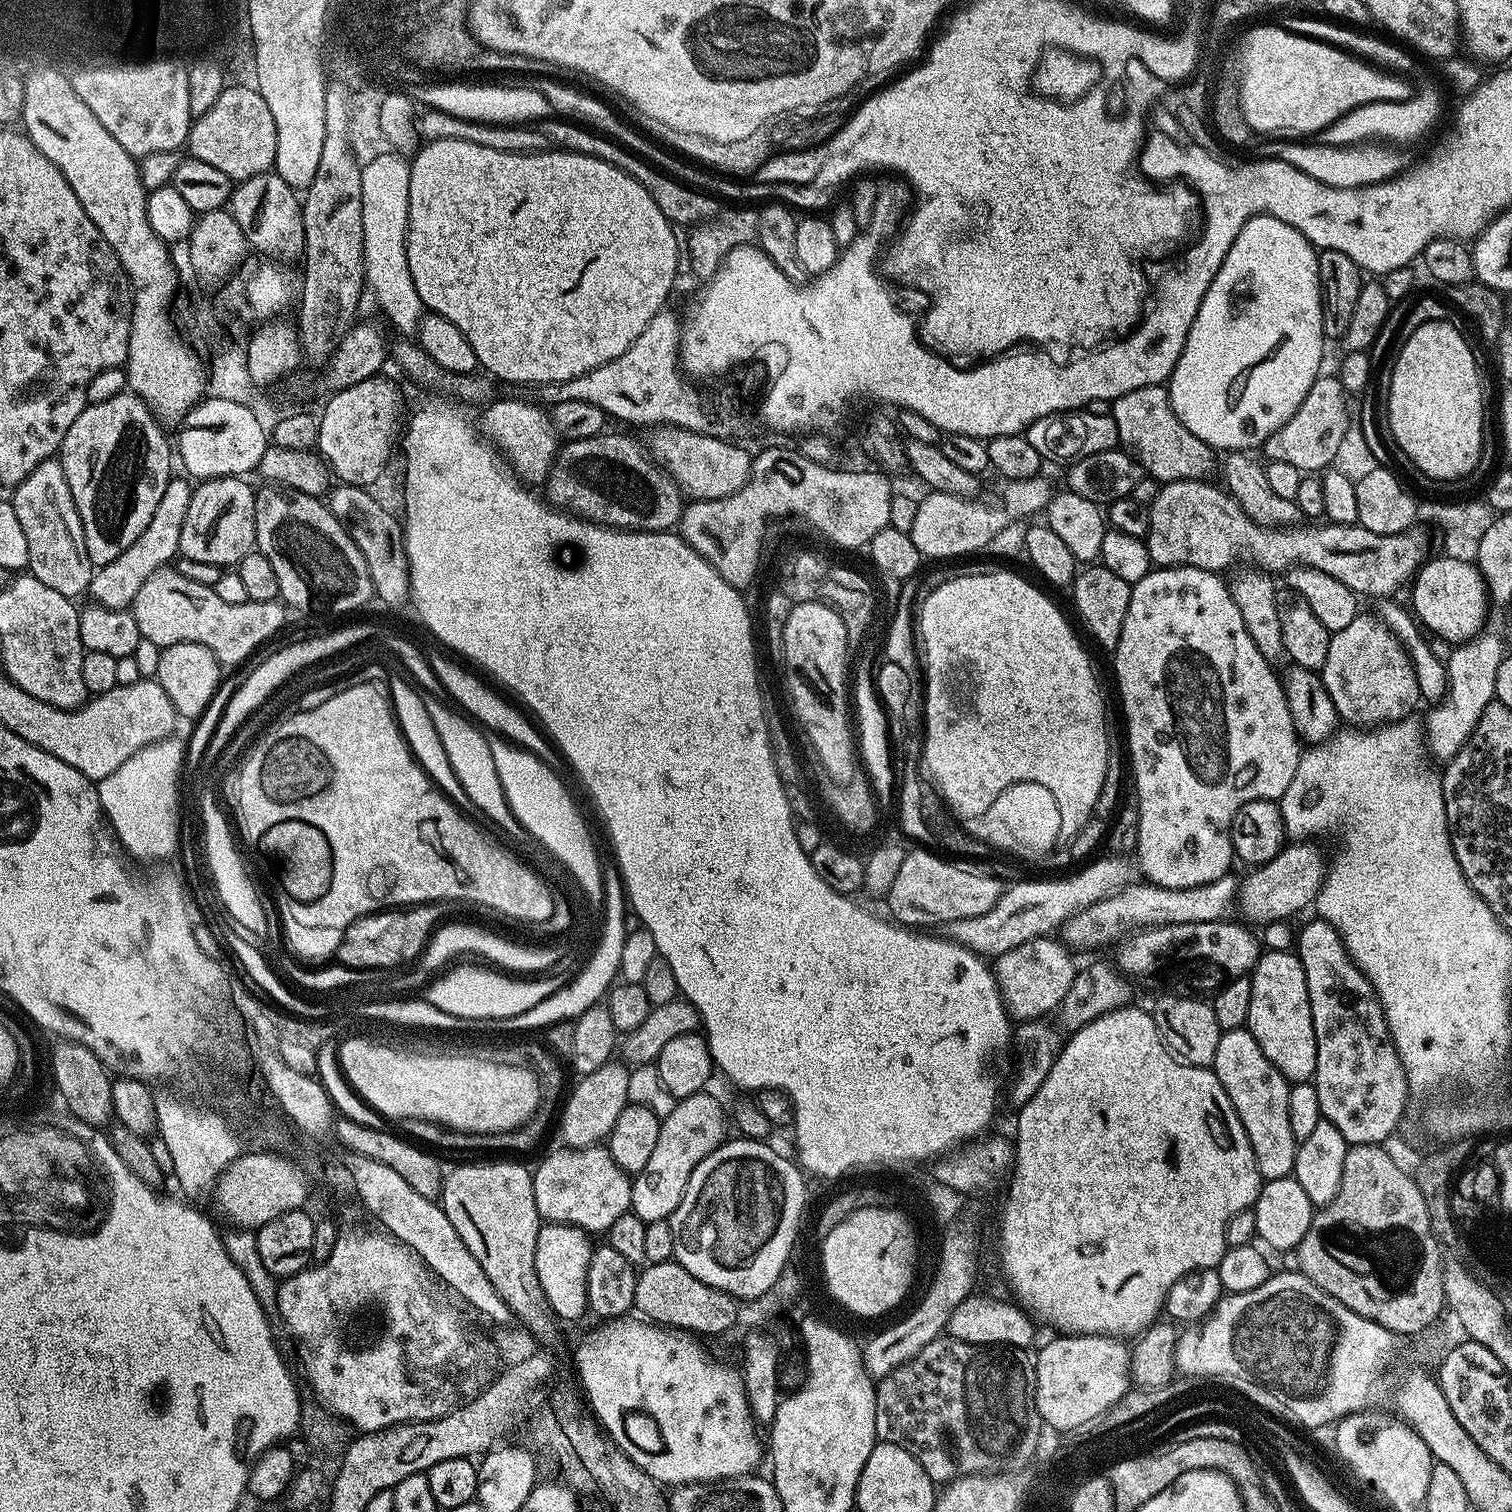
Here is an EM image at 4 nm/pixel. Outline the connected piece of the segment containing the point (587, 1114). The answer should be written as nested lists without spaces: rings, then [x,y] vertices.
[[[609,1062],[603,1064],[601,1068],[594,1070],[589,1076],[580,1076],[579,1079],[577,1079],[576,1089],[568,1096],[568,1101],[566,1101],[567,1096],[563,1101],[562,1111],[558,1116],[558,1124],[560,1120],[560,1136],[564,1139],[561,1141],[563,1141],[567,1147],[590,1148],[607,1141],[609,1134],[612,1132],[614,1122],[618,1122],[618,1114],[622,1114],[622,1110],[629,1103],[627,1096],[627,1080],[630,1072],[623,1063],[620,1063],[621,1065],[616,1063],[617,1062]]]

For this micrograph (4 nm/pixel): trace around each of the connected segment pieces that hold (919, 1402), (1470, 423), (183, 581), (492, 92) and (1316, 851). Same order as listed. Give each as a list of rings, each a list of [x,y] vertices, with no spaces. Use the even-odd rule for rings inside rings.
[[[947,1334],[941,1335],[934,1342],[927,1344],[914,1358],[910,1358],[902,1366],[898,1366],[890,1374],[879,1377],[876,1384],[876,1439],[885,1444],[902,1446],[926,1470],[926,1474],[937,1485],[944,1486],[962,1476],[978,1476],[991,1474],[999,1463],[1010,1454],[1014,1439],[1029,1427],[1032,1415],[1030,1411],[1036,1406],[1036,1365],[1033,1357],[1025,1349],[1009,1348],[1007,1346],[993,1346],[990,1344],[971,1344],[955,1340]]]
[[[1447,319],[1431,320],[1399,345],[1400,353],[1392,364],[1392,381],[1388,384],[1390,430],[1398,438],[1398,446],[1406,450],[1410,462],[1435,480],[1463,480],[1478,466],[1484,435],[1484,388],[1476,369],[1476,356],[1468,340]]]
[[[165,566],[158,569],[146,582],[142,582],[142,590],[132,600],[130,605],[132,617],[136,619],[136,625],[141,637],[150,642],[154,642],[159,648],[169,648],[182,642],[194,642],[204,644],[214,654],[214,658],[221,666],[240,666],[252,656],[261,646],[271,641],[277,635],[279,628],[284,624],[284,612],[286,608],[279,599],[270,602],[254,602],[247,600],[244,604],[231,604],[222,602],[218,598],[215,587],[207,588],[202,586],[202,582],[190,582],[175,567]]]
[[[430,82],[420,86],[403,85],[402,90],[415,103],[423,107],[440,109],[455,117],[492,125],[534,124],[553,115],[552,107],[546,98],[532,87],[514,87],[511,84],[442,84]]]
[[[1292,842],[1281,848],[1273,860],[1253,867],[1249,872],[1252,873],[1238,888],[1238,906],[1244,910],[1245,921],[1253,920],[1248,922],[1265,926],[1287,921],[1288,916],[1302,911],[1307,904],[1308,907],[1315,905],[1320,887],[1324,885],[1326,863],[1316,842]]]

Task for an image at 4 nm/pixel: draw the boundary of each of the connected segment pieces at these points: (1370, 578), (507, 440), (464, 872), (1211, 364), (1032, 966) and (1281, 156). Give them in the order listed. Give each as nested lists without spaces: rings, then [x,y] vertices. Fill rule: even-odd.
[[[1169,480],[1160,489],[1160,493],[1152,499],[1148,508],[1148,535],[1146,543],[1153,565],[1162,568],[1201,568],[1207,572],[1223,573],[1223,568],[1245,560],[1248,564],[1257,564],[1257,569],[1268,574],[1287,573],[1293,566],[1322,570],[1322,574],[1330,574],[1330,578],[1338,578],[1357,597],[1376,596],[1388,598],[1400,587],[1415,577],[1421,567],[1420,548],[1412,534],[1396,536],[1379,536],[1360,524],[1333,524],[1324,522],[1321,528],[1300,528],[1301,526],[1285,526],[1282,528],[1264,528],[1256,524],[1238,506],[1238,502],[1228,495],[1223,487],[1208,484],[1202,480]]]
[[[495,400],[483,409],[482,424],[494,436],[497,445],[514,461],[517,473],[529,485],[536,486],[547,479],[548,472],[554,466],[562,447],[562,436],[553,417],[549,413],[547,416],[538,405],[532,403],[528,400]]]
[[[371,684],[354,686],[348,690],[336,691],[328,702],[302,713],[296,713],[282,719],[277,728],[272,728],[264,736],[264,741],[251,749],[253,753],[252,762],[245,768],[244,780],[235,785],[236,792],[236,818],[234,824],[238,829],[241,841],[245,840],[256,852],[276,860],[280,868],[272,872],[272,880],[288,896],[275,897],[277,908],[280,910],[280,919],[292,916],[296,924],[332,924],[332,933],[339,933],[336,924],[345,924],[348,928],[356,920],[364,916],[370,916],[373,912],[385,910],[396,910],[401,906],[415,906],[417,904],[430,904],[433,902],[449,902],[448,900],[469,900],[472,904],[481,904],[484,908],[493,908],[512,920],[525,920],[528,924],[543,925],[552,916],[553,893],[549,885],[541,880],[527,864],[519,860],[508,860],[504,852],[492,848],[488,840],[483,840],[432,788],[428,788],[428,780],[420,776],[418,770],[419,762],[410,756],[405,745],[397,735],[393,725],[392,716],[388,712],[388,704],[374,690]]]
[[[1263,214],[1251,216],[1242,226],[1242,230],[1238,230],[1238,238],[1234,238],[1218,274],[1214,274],[1214,282],[1210,282],[1210,290],[1206,290],[1206,298],[1202,298],[1202,306],[1198,306],[1198,318],[1194,318],[1194,326],[1190,326],[1186,346],[1174,366],[1172,375],[1166,381],[1174,414],[1178,414],[1182,426],[1186,426],[1190,434],[1202,438],[1202,442],[1209,444],[1213,450],[1224,448],[1223,451],[1229,453],[1259,449],[1273,434],[1279,432],[1286,422],[1290,422],[1294,410],[1302,406],[1302,398],[1310,394],[1310,386],[1314,386],[1316,377],[1322,372],[1320,363],[1324,360],[1324,344],[1326,345],[1326,337],[1322,322],[1317,249],[1298,230],[1286,226],[1286,222]]]
[[[1040,936],[1037,940],[1022,942],[1022,946],[1014,946],[1014,950],[1006,950],[1006,954],[995,957],[996,984],[1000,987],[1009,1013],[1017,1021],[1034,1020],[1052,1014],[1048,1012],[1055,1013],[1066,994],[1070,994],[1078,964],[1072,961],[1073,953],[1063,943],[1060,945],[1052,939],[1056,938]]]
[[[1282,142],[1275,155],[1277,159],[1302,170],[1316,181],[1331,188],[1369,188],[1372,184],[1385,183],[1401,171],[1400,160],[1392,152],[1372,150],[1370,146],[1345,148],[1342,146],[1318,144],[1310,146],[1308,142]]]

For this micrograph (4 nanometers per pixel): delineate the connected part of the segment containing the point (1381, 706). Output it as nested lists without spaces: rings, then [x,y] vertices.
[[[1357,614],[1350,626],[1331,633],[1326,662],[1320,669],[1323,685],[1341,721],[1348,726],[1395,725],[1400,708],[1408,712],[1412,703],[1421,699],[1418,678],[1403,643],[1372,616]]]

